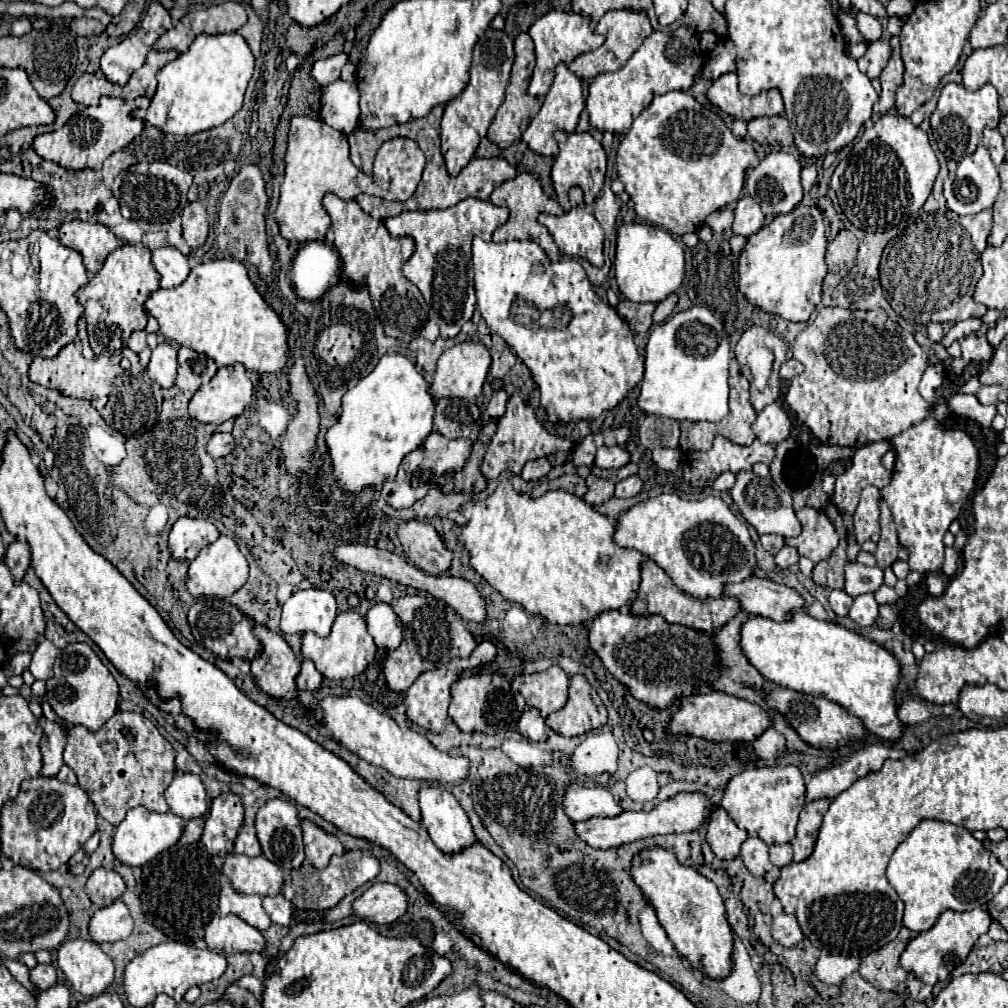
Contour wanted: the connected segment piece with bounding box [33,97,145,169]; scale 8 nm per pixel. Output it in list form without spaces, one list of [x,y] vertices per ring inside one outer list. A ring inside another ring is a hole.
[[[103,97],[97,107],[87,107],[83,113],[73,115],[61,129],[37,135],[33,147],[43,159],[55,161],[65,169],[83,169],[83,167],[99,169],[111,153],[129,145],[133,137],[137,137],[143,131],[145,123],[141,119],[131,117],[131,111],[133,111],[131,105],[125,103],[123,99]]]

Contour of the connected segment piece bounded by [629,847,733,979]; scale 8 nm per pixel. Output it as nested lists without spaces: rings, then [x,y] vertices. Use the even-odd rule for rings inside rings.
[[[663,847],[641,849],[641,853],[633,857],[629,873],[649,905],[655,909],[673,947],[689,959],[695,969],[703,971],[711,979],[727,977],[731,971],[733,937],[725,917],[725,905],[715,883],[703,877],[697,869],[679,865],[677,857]]]

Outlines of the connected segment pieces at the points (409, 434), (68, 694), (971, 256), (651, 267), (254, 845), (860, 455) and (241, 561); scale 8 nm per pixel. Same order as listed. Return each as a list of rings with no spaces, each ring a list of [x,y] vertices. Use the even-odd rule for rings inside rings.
[[[399,353],[383,355],[379,365],[367,377],[363,377],[353,389],[345,393],[343,413],[337,425],[333,425],[325,433],[337,485],[347,493],[359,493],[367,485],[381,485],[385,479],[393,479],[397,475],[403,457],[413,449],[417,449],[419,445],[423,445],[427,435],[433,431],[433,413],[435,413],[435,399],[431,397],[429,383],[425,381],[417,365]]]
[[[69,643],[59,651],[55,661],[55,675],[47,679],[47,701],[57,717],[61,717],[65,723],[83,725],[89,731],[99,731],[103,723],[115,715],[117,699],[117,681],[87,643]]]
[[[991,209],[967,217],[961,217],[951,211],[935,211],[935,213],[921,213],[913,225],[909,225],[901,235],[891,239],[883,251],[879,273],[885,299],[889,301],[893,311],[903,319],[921,325],[927,325],[931,321],[957,323],[963,319],[985,315],[987,307],[973,301],[973,291],[981,277],[981,253],[987,247],[991,225],[993,225]]]
[[[625,223],[617,231],[617,285],[633,303],[659,303],[679,289],[685,275],[683,245],[661,227],[651,223]]]
[[[241,831],[235,839],[235,853],[243,853],[243,855],[249,855],[249,857],[261,855],[261,845],[259,845],[257,835]]]
[[[887,441],[869,443],[855,451],[855,455],[851,459],[851,467],[847,467],[837,477],[835,493],[831,497],[831,501],[837,505],[839,511],[853,513],[859,503],[859,495],[861,495],[863,487],[875,485],[881,489],[889,483],[891,471],[887,471],[881,465],[881,457],[885,451],[889,451]]]
[[[221,535],[215,543],[203,547],[199,555],[189,563],[189,579],[187,589],[191,595],[217,595],[217,597],[229,597],[235,591],[239,591],[249,577],[249,563],[245,555],[239,551],[235,539]]]

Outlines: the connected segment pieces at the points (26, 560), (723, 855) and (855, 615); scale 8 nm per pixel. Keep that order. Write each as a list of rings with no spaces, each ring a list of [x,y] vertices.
[[[25,541],[11,543],[7,547],[7,553],[5,553],[5,565],[9,567],[11,575],[15,577],[15,585],[19,585],[25,571],[31,565],[31,549],[29,549],[29,545]]]
[[[717,807],[711,815],[707,829],[707,843],[719,859],[733,859],[739,855],[741,843],[747,839],[747,831],[739,829],[735,821],[731,821],[729,813],[723,807]]]
[[[865,593],[855,597],[851,609],[849,609],[849,617],[859,625],[859,627],[871,627],[877,619],[877,601],[873,599],[873,593]]]

